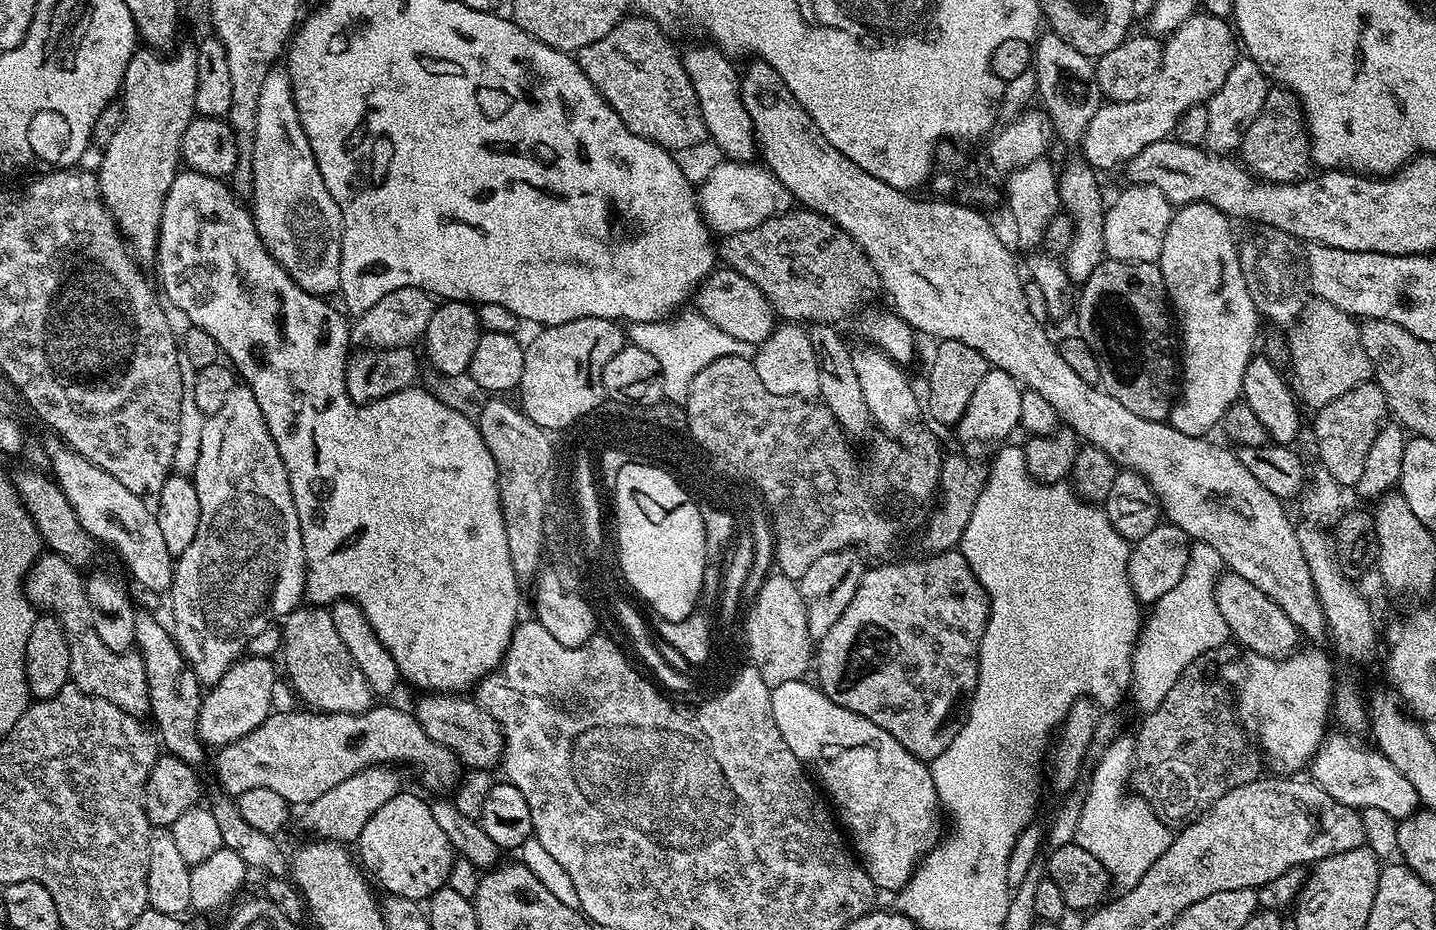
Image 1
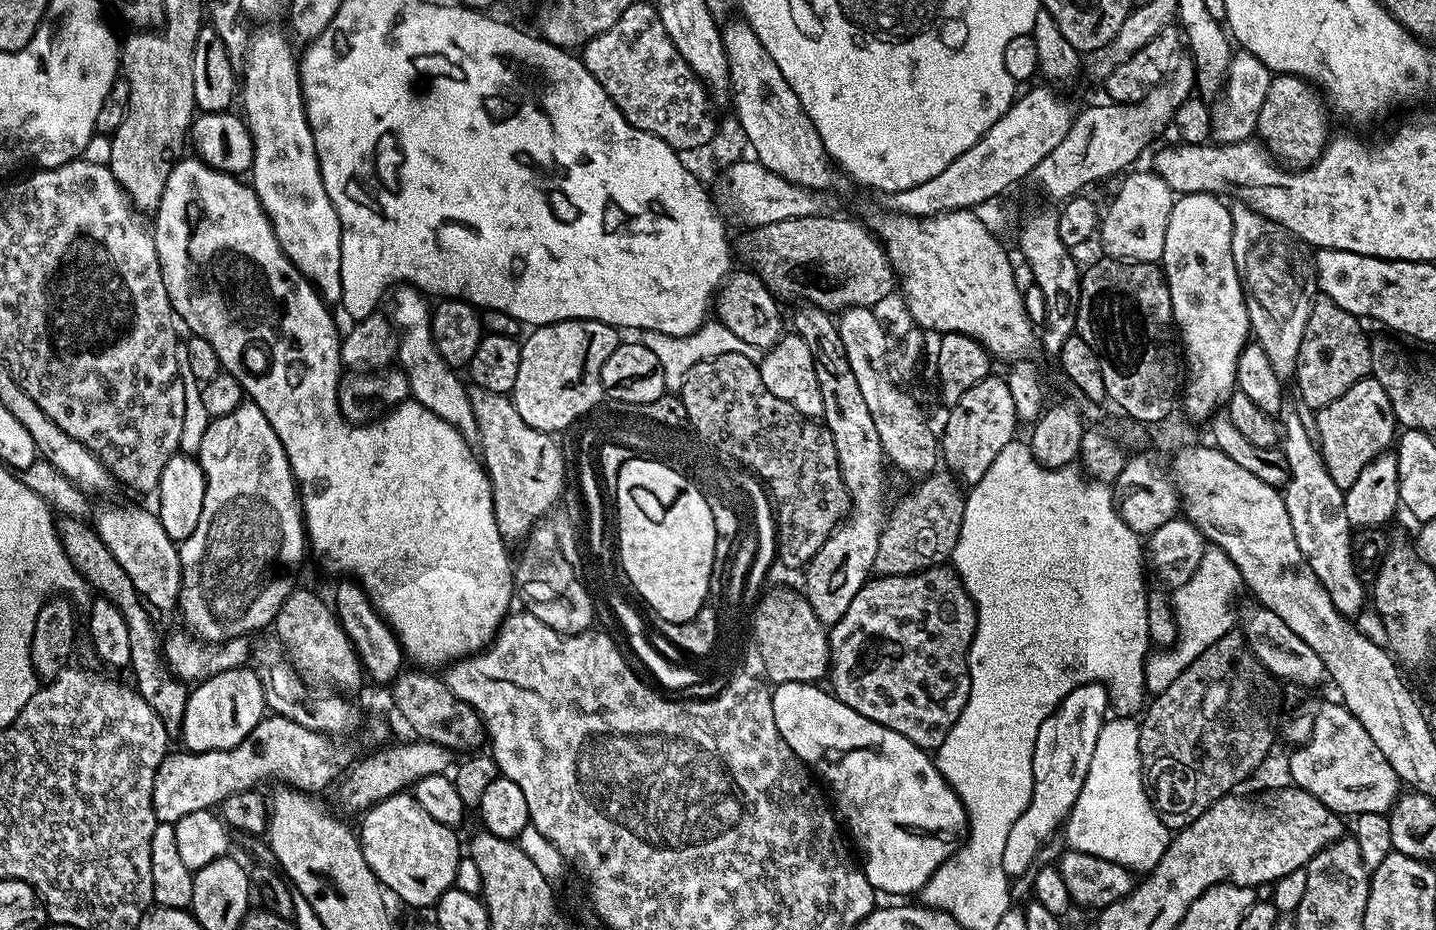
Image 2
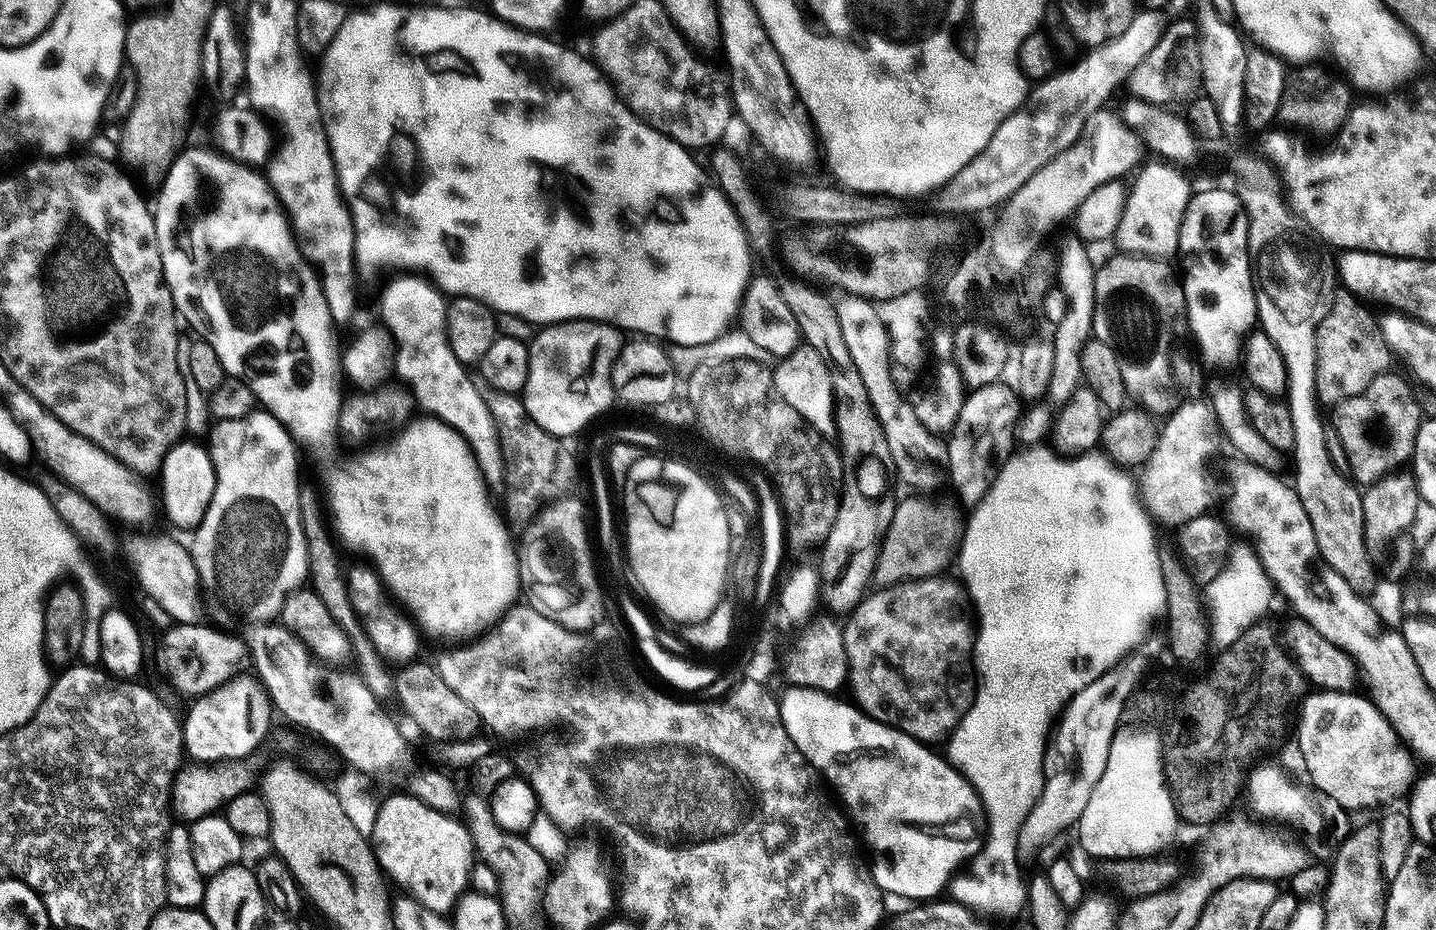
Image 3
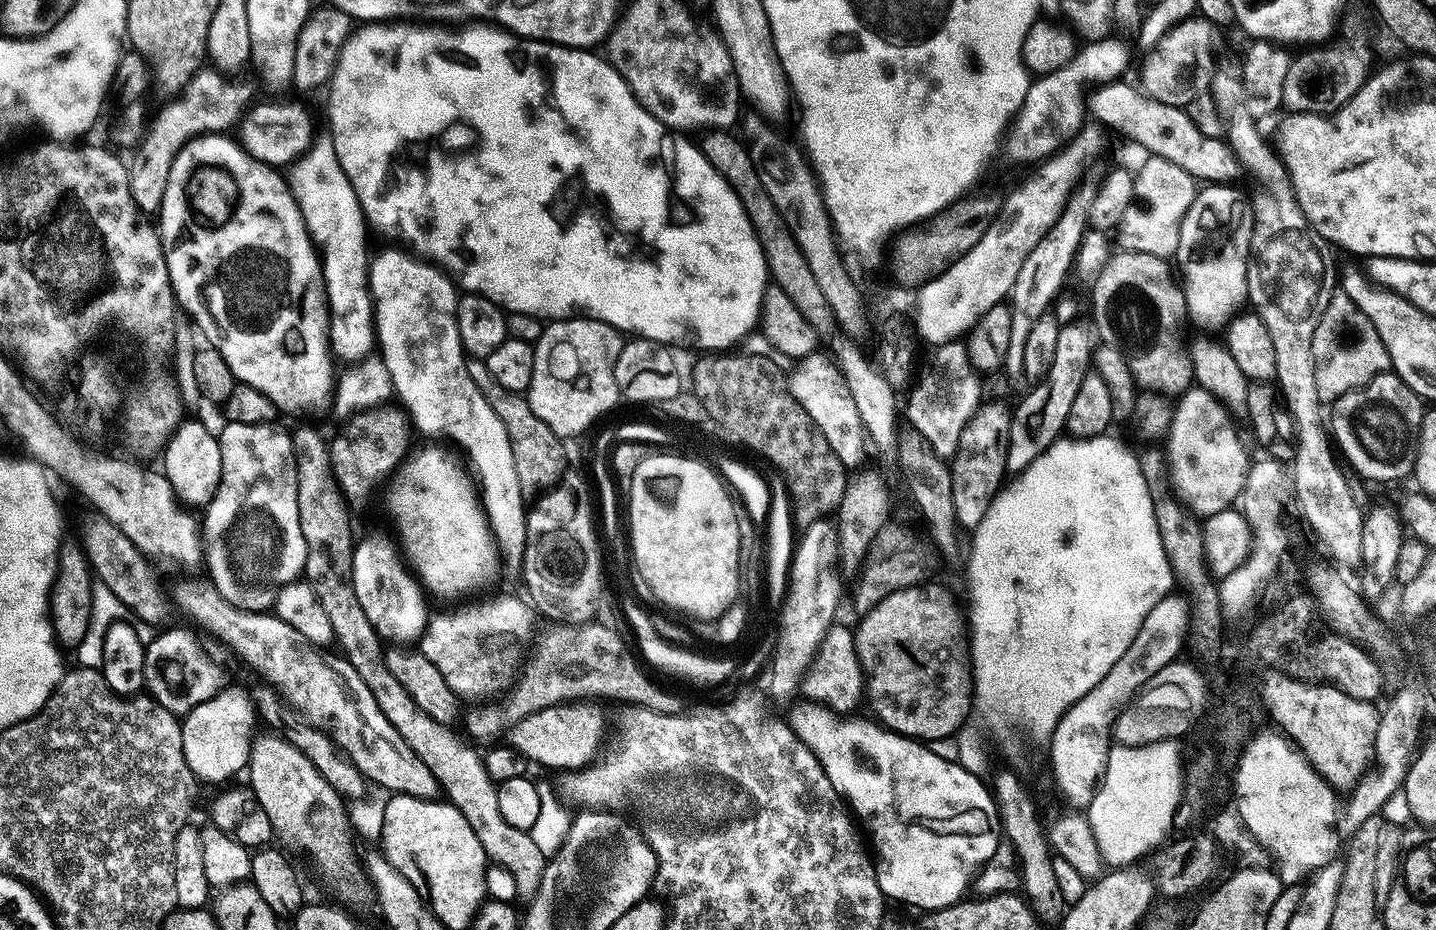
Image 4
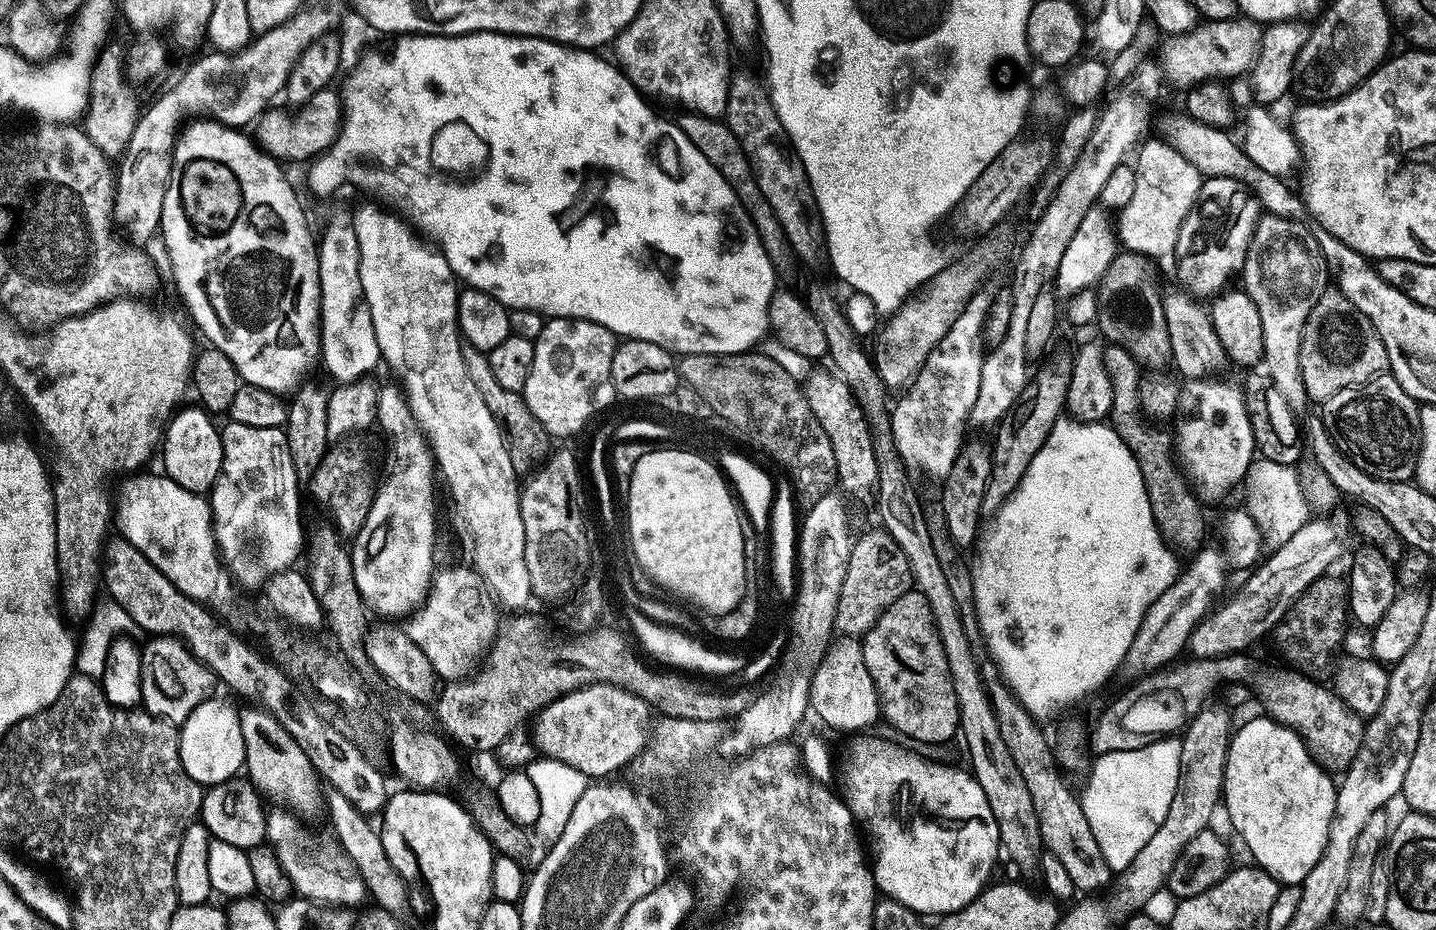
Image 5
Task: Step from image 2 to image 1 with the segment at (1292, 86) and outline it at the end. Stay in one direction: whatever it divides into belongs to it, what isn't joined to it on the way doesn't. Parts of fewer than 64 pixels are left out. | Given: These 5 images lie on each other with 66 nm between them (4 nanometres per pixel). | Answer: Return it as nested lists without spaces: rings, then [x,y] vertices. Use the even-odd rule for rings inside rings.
[[[1269,87],[1266,102],[1254,122],[1246,130],[1238,149],[1241,161],[1260,180],[1277,184],[1295,184],[1310,172],[1310,141],[1304,113],[1296,96],[1286,87]]]

